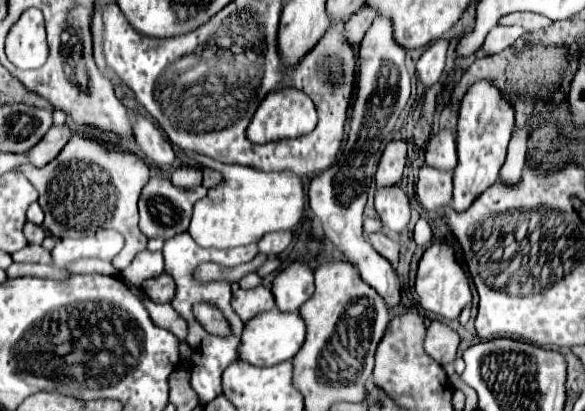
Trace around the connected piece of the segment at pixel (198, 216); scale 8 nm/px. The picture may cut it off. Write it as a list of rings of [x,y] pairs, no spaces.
[[[196,155],[200,166],[217,169],[223,181],[193,205],[189,235],[199,247],[239,247],[257,243],[271,231],[293,229],[305,209],[305,189],[299,175],[291,171],[257,171],[245,165],[221,164],[204,155]]]

